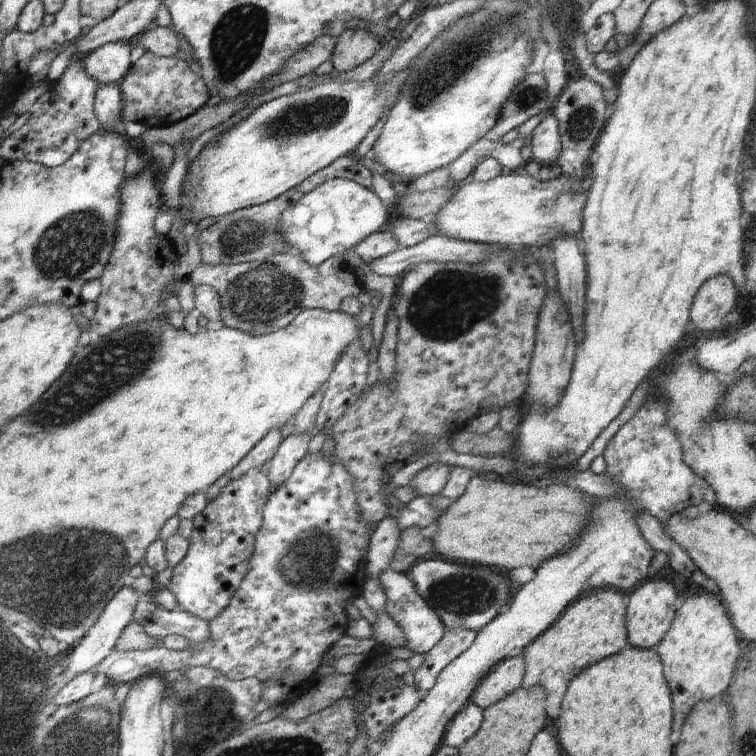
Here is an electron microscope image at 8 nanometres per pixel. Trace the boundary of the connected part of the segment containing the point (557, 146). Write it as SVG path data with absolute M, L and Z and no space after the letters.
M555 114L544 118L531 134L533 160L538 165L548 166L556 162L562 149L560 141L560 122Z

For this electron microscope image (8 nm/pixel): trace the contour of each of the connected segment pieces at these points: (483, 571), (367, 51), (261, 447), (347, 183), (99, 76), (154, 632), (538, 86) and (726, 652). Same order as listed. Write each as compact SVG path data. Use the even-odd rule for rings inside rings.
M424 560L417 563L407 574L451 631L484 629L499 614L511 610L511 602L517 590L505 571L451 560Z
M345 29L338 36L332 56L333 67L346 73L371 60L380 50L376 36L367 29Z
M279 427L271 429L262 438L261 442L257 443L232 471L229 471L230 480L238 479L252 468L257 468L272 461L284 441L280 432L281 429Z
M349 179L328 180L292 204L282 217L285 236L313 266L319 266L347 250L355 249L371 234L386 229L391 213L381 198L369 187Z
M127 42L109 43L83 57L87 74L101 86L119 84L131 70L131 49Z
M139 601L135 607L134 620L156 639L163 640L169 634L181 635L199 644L212 637L210 624L205 619L187 611L168 611L157 602Z
M531 73L515 88L507 99L501 111L497 126L490 130L485 137L494 141L502 138L512 130L515 130L531 120L533 116L539 116L548 108L553 111L556 101L549 100L549 88L543 73Z
M703 592L682 602L664 638L654 647L654 653L665 662L665 678L672 689L673 730L679 732L693 705L709 701L721 694L731 682L735 662L740 658L737 632L733 630L725 606L713 595Z

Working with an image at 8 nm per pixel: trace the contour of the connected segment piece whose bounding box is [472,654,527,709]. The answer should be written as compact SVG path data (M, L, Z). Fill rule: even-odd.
M522 654L501 661L480 682L480 686L472 696L472 702L484 709L500 703L512 692L524 686L526 669L527 662Z

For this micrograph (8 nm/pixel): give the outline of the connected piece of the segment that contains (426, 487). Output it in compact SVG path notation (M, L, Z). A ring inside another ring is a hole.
M435 462L418 472L408 485L416 489L416 496L441 495L454 468L447 463Z

